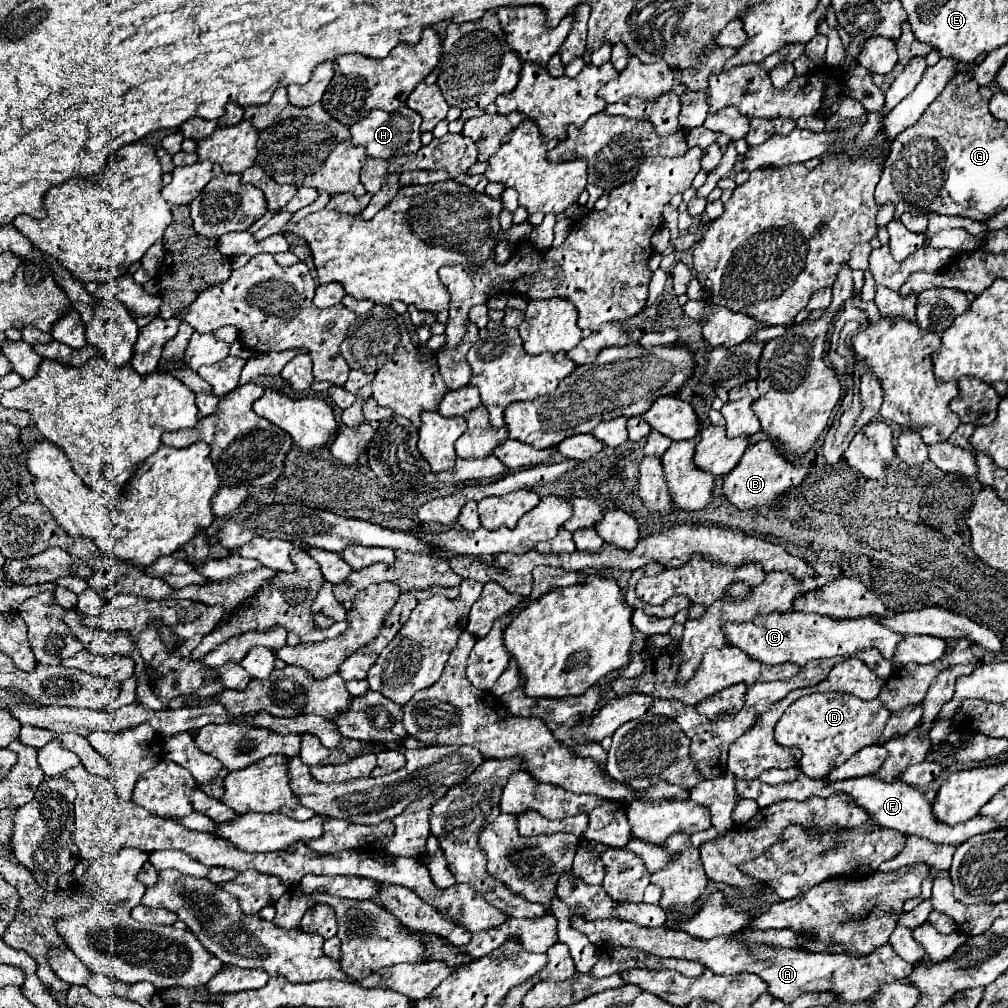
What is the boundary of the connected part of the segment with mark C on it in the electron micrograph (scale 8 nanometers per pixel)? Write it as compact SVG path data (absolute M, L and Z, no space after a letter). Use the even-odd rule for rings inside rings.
M767 613L757 615L753 621L745 623L725 623L723 625L725 639L731 647L739 647L751 659L761 663L779 665L779 663L797 663L805 665L809 659L835 657L835 655L851 655L861 647L877 647L885 659L893 661L893 653L901 635L881 627L881 623L873 617L867 619L829 619L825 615L815 613Z

